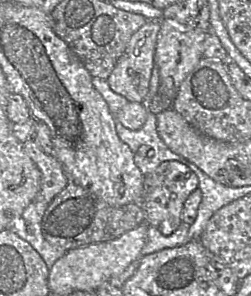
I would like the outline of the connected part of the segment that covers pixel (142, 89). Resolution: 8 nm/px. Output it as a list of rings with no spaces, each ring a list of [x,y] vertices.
[[[148,21],[137,30],[107,78],[110,88],[129,102],[146,103],[160,28],[160,21]]]

